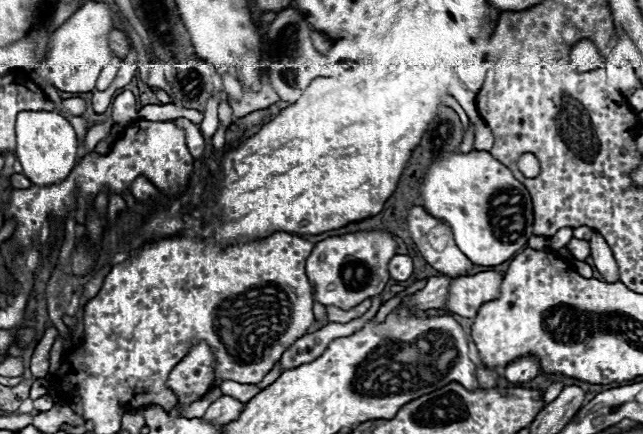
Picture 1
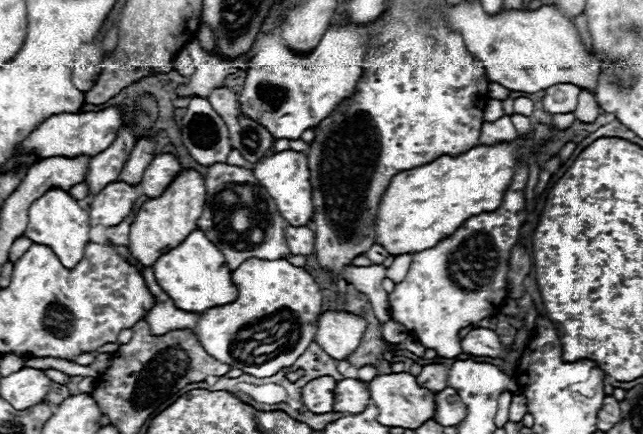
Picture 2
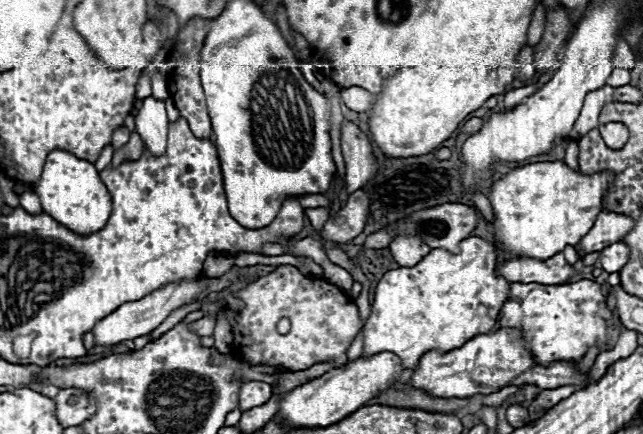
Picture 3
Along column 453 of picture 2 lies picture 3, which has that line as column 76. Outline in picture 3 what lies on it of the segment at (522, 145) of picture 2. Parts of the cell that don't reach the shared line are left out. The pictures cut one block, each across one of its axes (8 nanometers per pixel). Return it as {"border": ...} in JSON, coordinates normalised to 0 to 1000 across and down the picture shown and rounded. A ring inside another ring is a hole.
{"border":[[[84,346],[75,355],[65,410],[53,442],[62,452],[65,479],[75,498],[81,498],[87,512],[124,544],[137,544],[159,530],[174,488],[174,456],[165,429],[159,424],[146,378],[103,346]]]}

